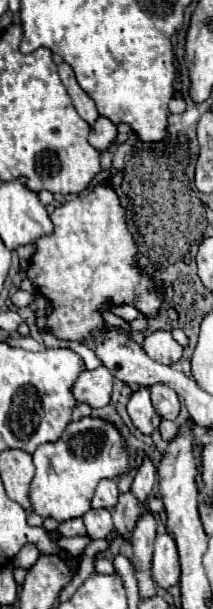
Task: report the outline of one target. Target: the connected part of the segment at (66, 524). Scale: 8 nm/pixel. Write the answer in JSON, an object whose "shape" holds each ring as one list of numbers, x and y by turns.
{"shape":[[69,519,69,521,63,521,59,525,59,533,63,537,85,537,87,531,85,531,85,525,83,525,83,519]]}

